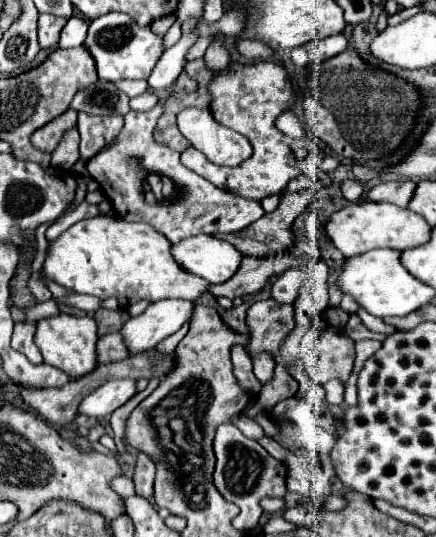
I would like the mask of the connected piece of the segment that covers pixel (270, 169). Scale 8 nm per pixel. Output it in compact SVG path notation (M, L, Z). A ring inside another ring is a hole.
M256 61L248 65L230 63L224 73L218 73L208 83L208 93L212 97L210 110L214 119L220 125L246 135L254 147L254 153L250 159L246 159L244 163L236 167L220 167L220 165L210 163L198 149L188 147L182 153L182 165L198 173L200 177L208 179L212 185L224 191L242 195L246 199L262 201L264 197L272 193L284 191L288 181L302 173L302 165L308 155L308 151L304 149L300 141L286 137L276 127L278 115L290 111L296 101L294 87L292 87L286 67L280 63L272 63L272 61Z

